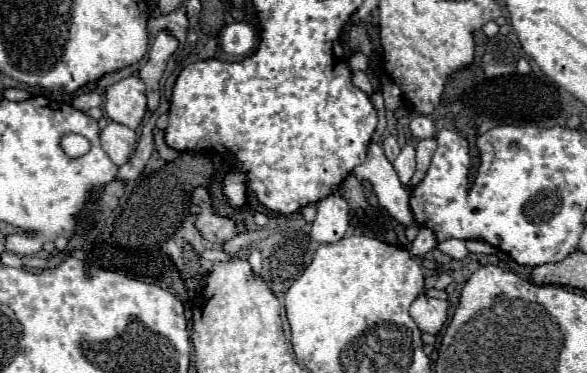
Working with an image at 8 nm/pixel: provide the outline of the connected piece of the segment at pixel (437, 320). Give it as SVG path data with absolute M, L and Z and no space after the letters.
M425 295L417 297L415 303L411 305L409 313L413 317L413 321L419 325L421 331L437 335L443 327L443 323L447 321L447 301L441 299L429 299Z

